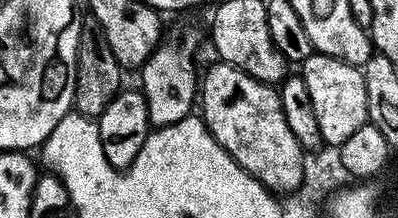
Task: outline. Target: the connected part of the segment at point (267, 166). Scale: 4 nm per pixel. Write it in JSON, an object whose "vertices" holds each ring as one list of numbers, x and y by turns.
{"vertices":[[216,63,210,67,199,81,199,116,211,135,224,149,231,159,239,163,266,189,277,195,288,195,296,192,303,179,303,150,291,135,291,127,287,127,287,119,281,110,281,94,272,85,265,85,259,79,244,73,234,65]]}

